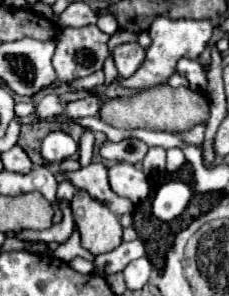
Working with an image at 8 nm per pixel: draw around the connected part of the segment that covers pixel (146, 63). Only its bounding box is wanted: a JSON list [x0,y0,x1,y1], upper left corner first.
[117,18,213,90]

